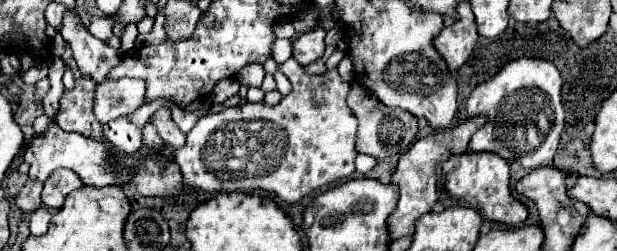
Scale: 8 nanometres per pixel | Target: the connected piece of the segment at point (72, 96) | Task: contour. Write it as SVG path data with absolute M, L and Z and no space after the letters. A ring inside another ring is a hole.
M75 79L75 87L65 91L61 97L61 109L55 117L55 123L61 125L63 131L77 131L91 139L103 139L101 125L93 115L93 91L95 83L87 79Z

